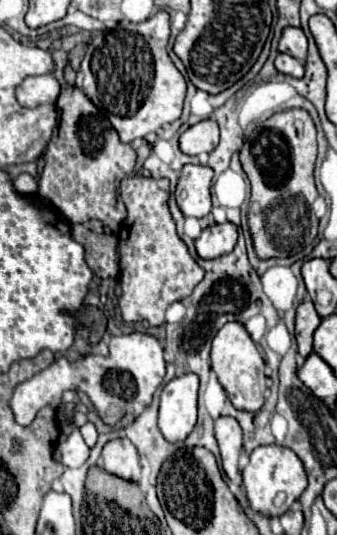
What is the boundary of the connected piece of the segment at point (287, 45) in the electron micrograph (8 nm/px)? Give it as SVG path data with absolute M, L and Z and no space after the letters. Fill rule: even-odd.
M289 26L283 30L281 40L279 40L279 52L287 52L291 56L295 56L297 60L305 62L307 58L307 36L303 34L301 28Z

